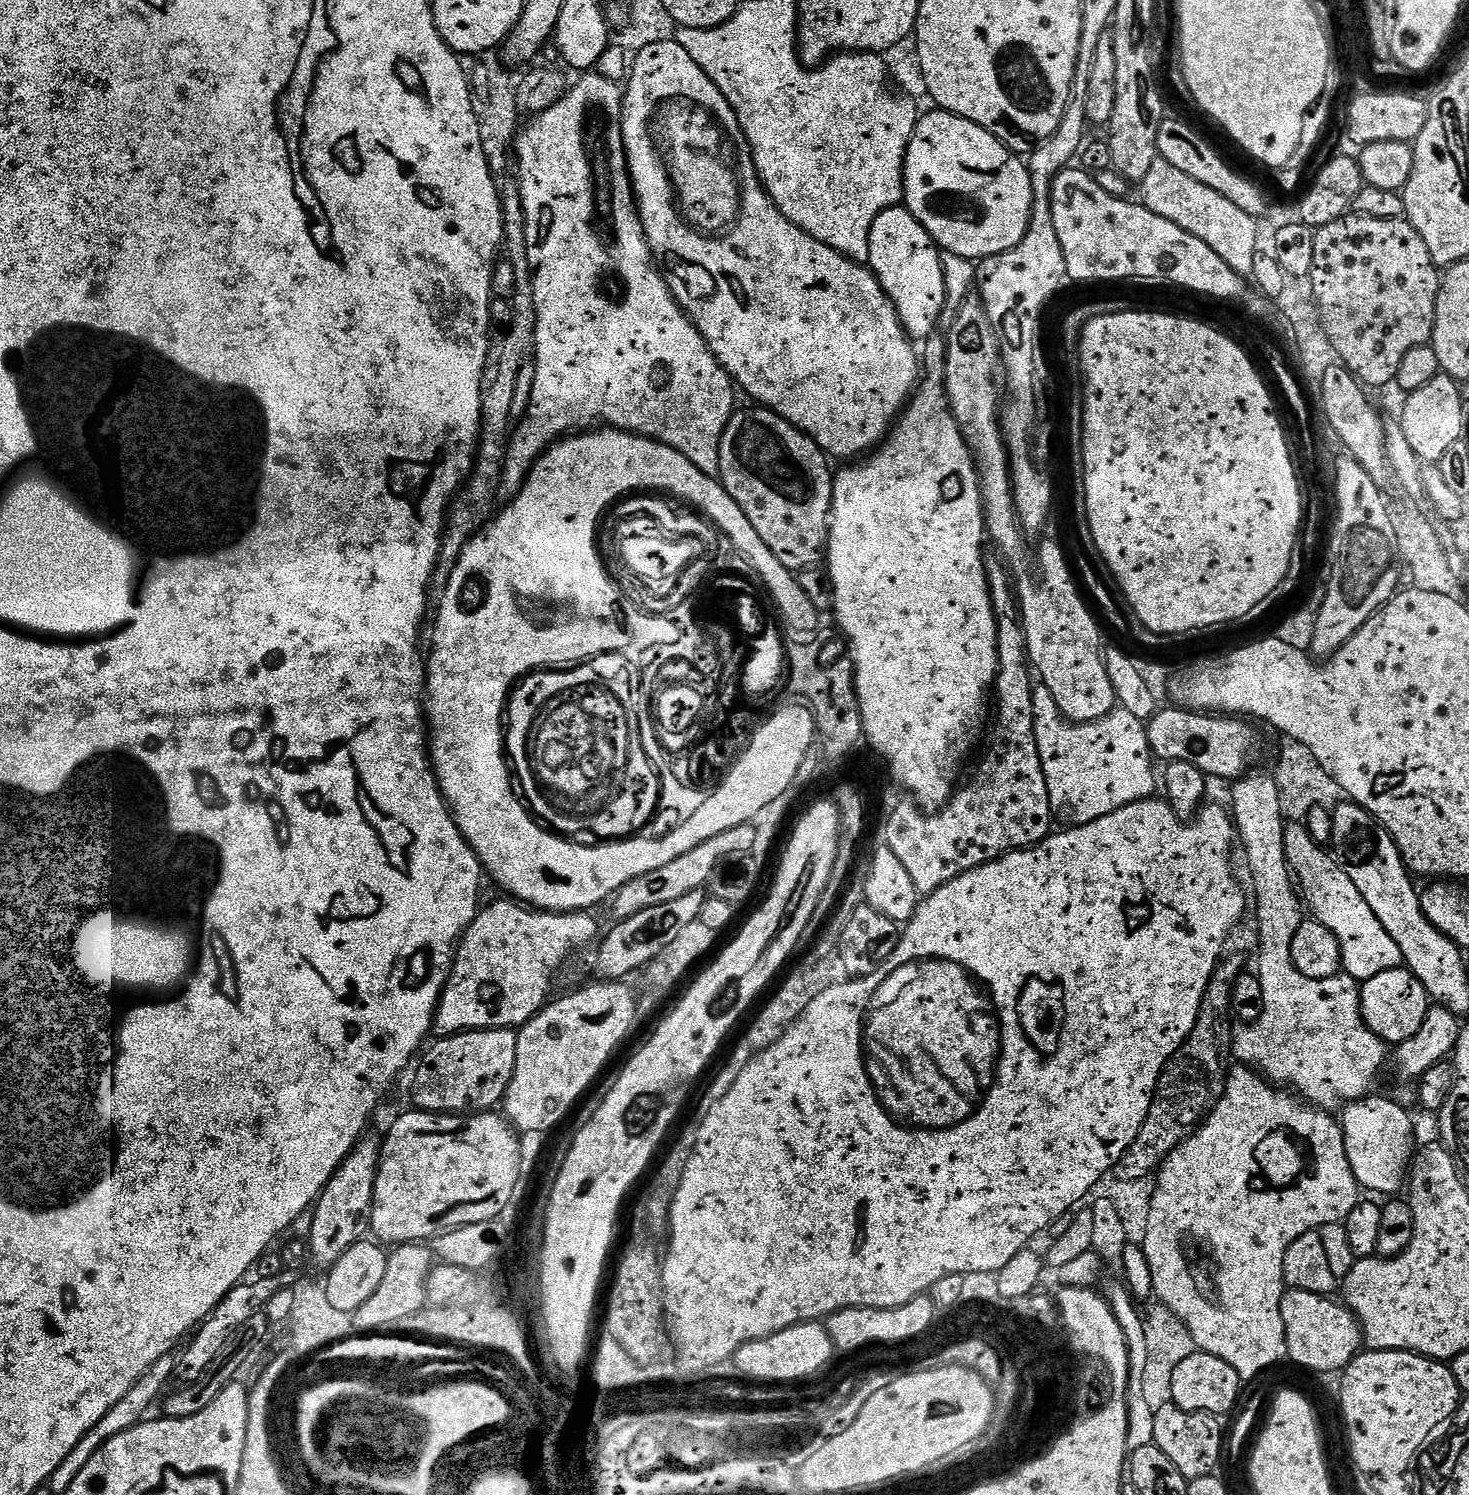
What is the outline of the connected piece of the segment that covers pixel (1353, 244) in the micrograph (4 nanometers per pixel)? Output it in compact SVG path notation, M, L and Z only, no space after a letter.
M1347 214L1330 225L1315 229L1311 270L1313 298L1319 315L1319 329L1340 355L1340 363L1356 376L1365 389L1384 388L1395 381L1406 354L1414 346L1431 341L1442 279L1422 234L1407 218L1374 218Z

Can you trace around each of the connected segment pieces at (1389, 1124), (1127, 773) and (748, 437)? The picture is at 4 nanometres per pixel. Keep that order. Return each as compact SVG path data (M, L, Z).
M1369 1094L1360 1100L1349 1101L1340 1116L1347 1161L1357 1185L1385 1196L1397 1195L1408 1178L1416 1152L1414 1122L1409 1112L1396 1101Z
M1045 684L1032 689L1034 698L1034 738L1042 758L1042 774L1050 794L1053 813L1068 826L1089 824L1122 806L1153 799L1152 764L1147 723L1119 706L1101 720L1074 724L1060 713L1058 702Z
M763 406L741 407L733 411L726 422L720 439L720 471L718 479L738 502L738 506L750 518L750 526L758 530L758 538L770 546L774 558L782 562L793 574L800 573L821 563L828 543L828 518L832 514L833 469L828 469L829 457L818 445L805 436L771 408Z

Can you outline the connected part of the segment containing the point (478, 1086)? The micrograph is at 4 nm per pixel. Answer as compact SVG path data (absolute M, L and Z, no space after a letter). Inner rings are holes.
M479 1028L456 1036L441 1036L435 1042L432 1049L429 1047L423 1053L424 1061L416 1072L416 1093L412 1100L419 1111L471 1114L495 1109L503 1101L518 1058L513 1029Z

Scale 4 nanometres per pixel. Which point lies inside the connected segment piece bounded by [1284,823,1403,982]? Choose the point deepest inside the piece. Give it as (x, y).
(1367, 949)

